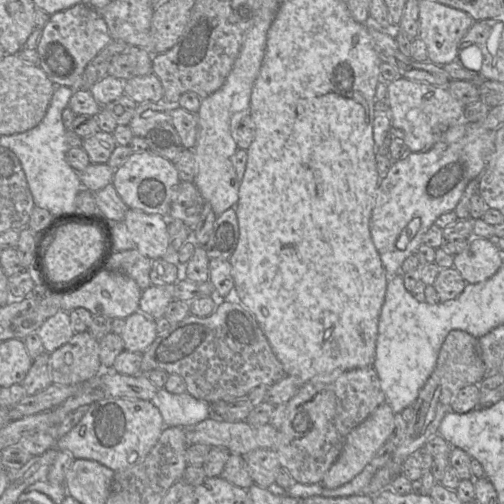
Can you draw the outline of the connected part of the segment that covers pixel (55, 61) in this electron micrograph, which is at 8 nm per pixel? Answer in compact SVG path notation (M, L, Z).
M85 2L50 15L37 45L39 67L55 86L79 89L87 64L112 41L105 20Z

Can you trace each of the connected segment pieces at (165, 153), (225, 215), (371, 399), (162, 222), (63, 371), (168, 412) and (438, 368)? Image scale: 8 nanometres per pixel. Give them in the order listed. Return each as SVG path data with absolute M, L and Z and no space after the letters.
M171 122L157 124L146 136L148 149L174 163L184 150L180 136Z
M229 208L216 217L209 240L203 247L210 259L230 259L238 239L237 214L235 208Z
M373 366L334 370L302 384L287 403L275 451L281 467L298 483L319 484L339 457L347 435L386 401Z
M128 209L123 222L142 255L150 259L174 259L176 253L170 251L167 217Z
M89 331L75 333L69 342L50 353L53 384L79 384L98 376L102 370L99 341Z
M161 388L151 402L159 409L165 427L193 426L211 416L211 404L187 392L173 394Z
M451 330L440 348L438 359L432 374L429 376L413 407L413 418L407 423L404 440L396 447L391 460L398 465L398 473L406 458L421 449L435 434L444 416L451 410L451 403L458 392L471 384L477 384L488 374L481 358L478 338L463 330Z

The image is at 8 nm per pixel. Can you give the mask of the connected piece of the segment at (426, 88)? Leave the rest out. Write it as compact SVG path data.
M399 77L387 83L387 99L389 101L389 112L392 128L399 129L402 125L407 132L407 147L411 152L429 150L438 142L442 133L450 126L457 123L466 123L464 120L464 105L458 101L446 86L435 86L422 81L412 81Z

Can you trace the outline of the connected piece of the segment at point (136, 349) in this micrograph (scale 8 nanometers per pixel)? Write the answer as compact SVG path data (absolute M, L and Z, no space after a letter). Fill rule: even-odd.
M137 311L125 319L121 333L124 349L134 353L145 352L157 338L156 320Z

